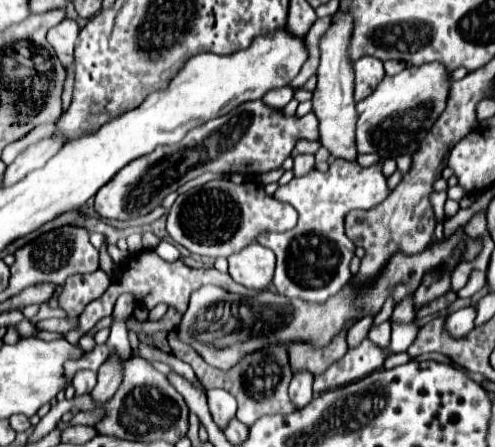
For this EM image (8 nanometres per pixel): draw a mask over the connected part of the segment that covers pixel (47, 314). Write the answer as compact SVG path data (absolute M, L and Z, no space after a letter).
M49 300L40 305L39 313L31 318L29 321L36 325L39 321L47 318L66 318L67 315L64 315L63 310L49 310Z

